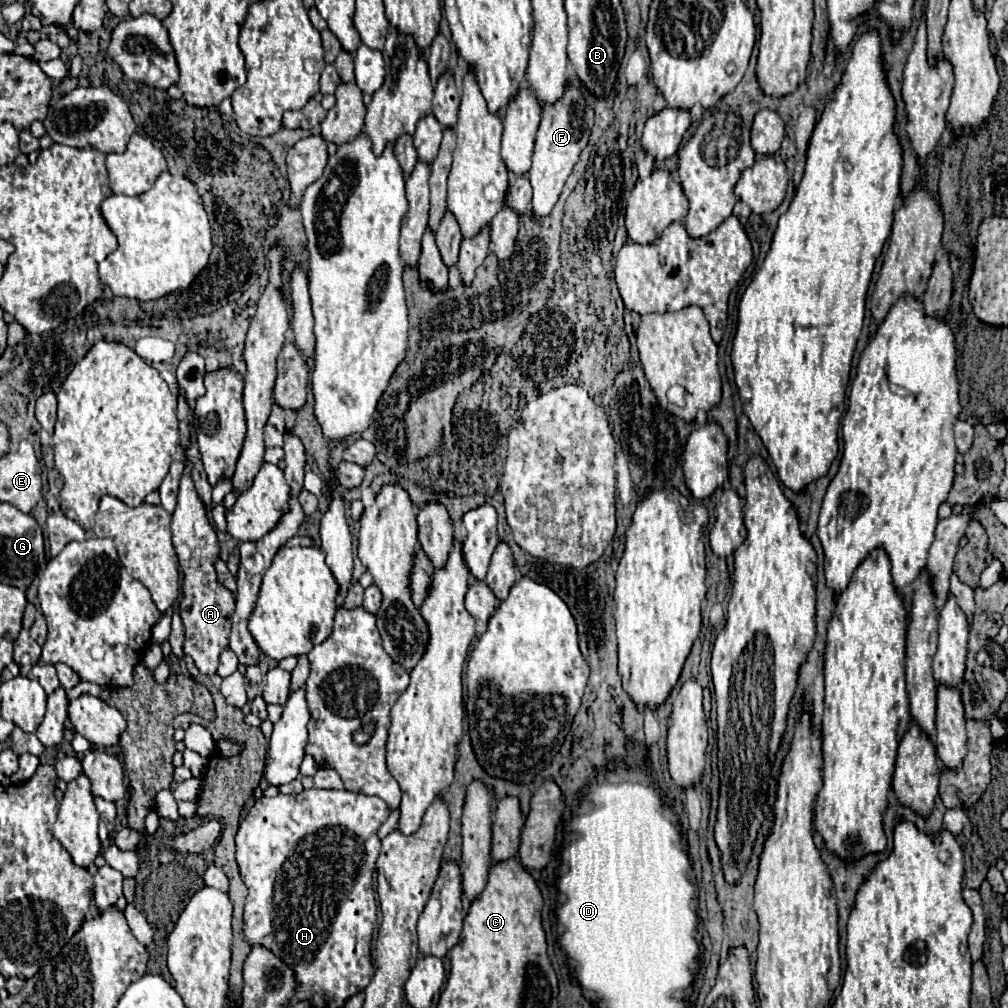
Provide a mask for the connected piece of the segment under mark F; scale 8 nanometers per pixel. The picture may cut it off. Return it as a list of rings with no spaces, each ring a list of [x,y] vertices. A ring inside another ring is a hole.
[[[568,86],[564,96],[544,108],[542,112],[542,122],[536,134],[536,148],[534,148],[534,156],[532,156],[532,168],[530,168],[530,184],[532,184],[532,216],[536,220],[546,218],[554,204],[558,202],[558,196],[568,180],[568,176],[572,174],[574,164],[578,162],[580,152],[586,148],[588,144],[588,136],[590,136],[590,128],[594,124],[594,114],[590,110],[590,106],[586,104],[586,94],[580,88]]]

